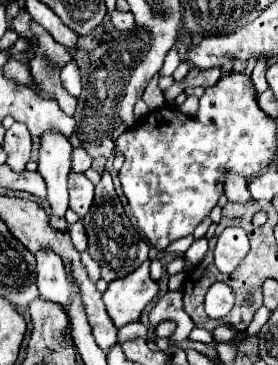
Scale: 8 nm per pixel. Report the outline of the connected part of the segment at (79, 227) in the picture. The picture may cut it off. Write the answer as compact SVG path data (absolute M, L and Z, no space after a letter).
M82 220L69 226L68 232L71 236L71 242L75 244L75 248L81 252L81 250L87 250L87 235L84 226L81 224Z

